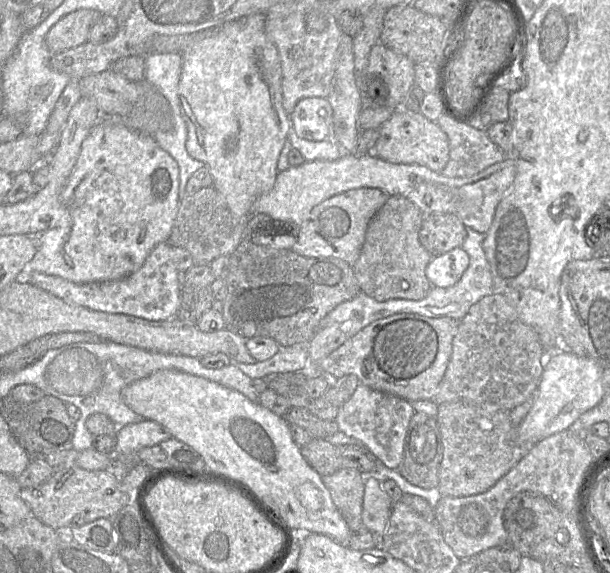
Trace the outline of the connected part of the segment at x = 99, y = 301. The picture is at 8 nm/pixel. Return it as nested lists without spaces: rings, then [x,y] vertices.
[[[168,241],[158,244],[139,270],[116,281],[79,284],[58,276],[28,270],[22,271],[16,281],[29,282],[68,304],[95,311],[126,314],[152,321],[173,318],[178,315],[180,306],[181,273],[171,259],[170,246]]]

